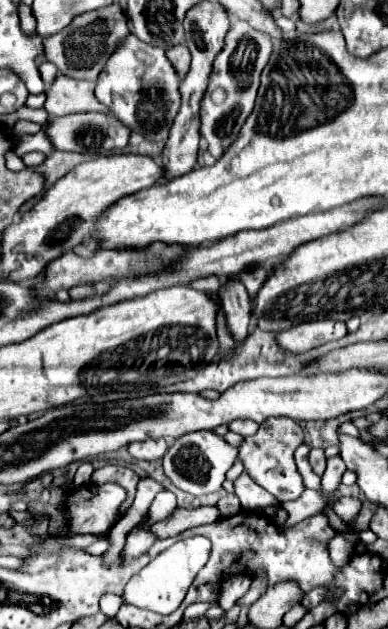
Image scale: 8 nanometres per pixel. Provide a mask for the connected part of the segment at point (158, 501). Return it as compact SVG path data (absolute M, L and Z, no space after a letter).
M159 492L157 498L153 500L151 508L149 508L149 522L157 522L167 518L171 512L175 510L175 494L173 492Z

